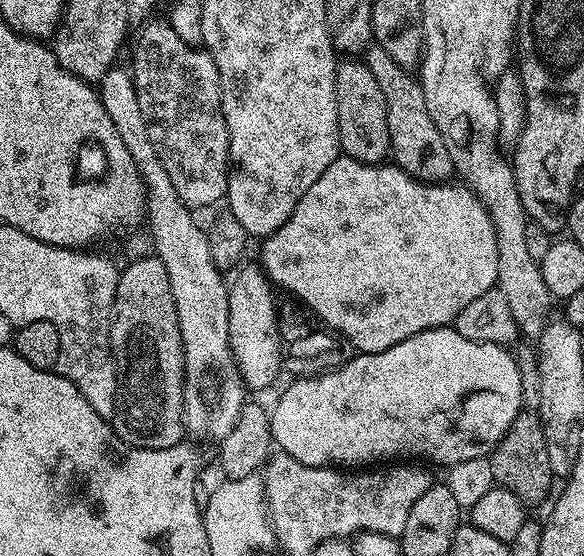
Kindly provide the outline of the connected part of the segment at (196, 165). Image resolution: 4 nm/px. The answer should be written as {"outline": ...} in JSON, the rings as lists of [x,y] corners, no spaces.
{"outline":[[[151,17],[141,24],[139,31],[142,32],[138,35],[138,48],[134,51],[132,66],[134,88],[140,97],[140,109],[148,125],[148,137],[152,137],[156,157],[160,157],[160,165],[164,165],[183,205],[199,209],[210,207],[213,203],[221,204],[230,180],[230,138],[222,112],[220,73],[216,69],[216,61],[201,46],[193,47],[188,45],[188,41],[180,41],[172,25],[165,18],[158,18]]]}

